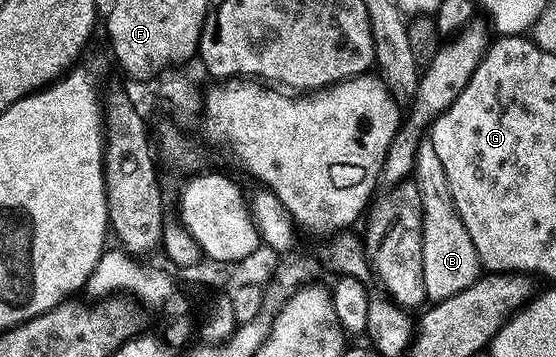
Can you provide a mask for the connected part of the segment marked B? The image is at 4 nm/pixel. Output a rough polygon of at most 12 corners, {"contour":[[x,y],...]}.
{"contour":[[424,139],[412,180],[422,208],[427,300],[481,276],[444,165]]}

